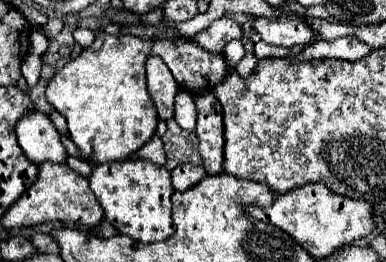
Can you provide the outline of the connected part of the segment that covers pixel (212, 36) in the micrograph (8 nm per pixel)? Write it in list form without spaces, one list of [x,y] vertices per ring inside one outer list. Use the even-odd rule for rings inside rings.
[[[221,17],[213,21],[207,29],[203,29],[201,33],[193,37],[193,41],[199,47],[213,51],[213,53],[221,53],[231,39],[241,39],[241,27],[237,25],[237,21],[229,17]]]

